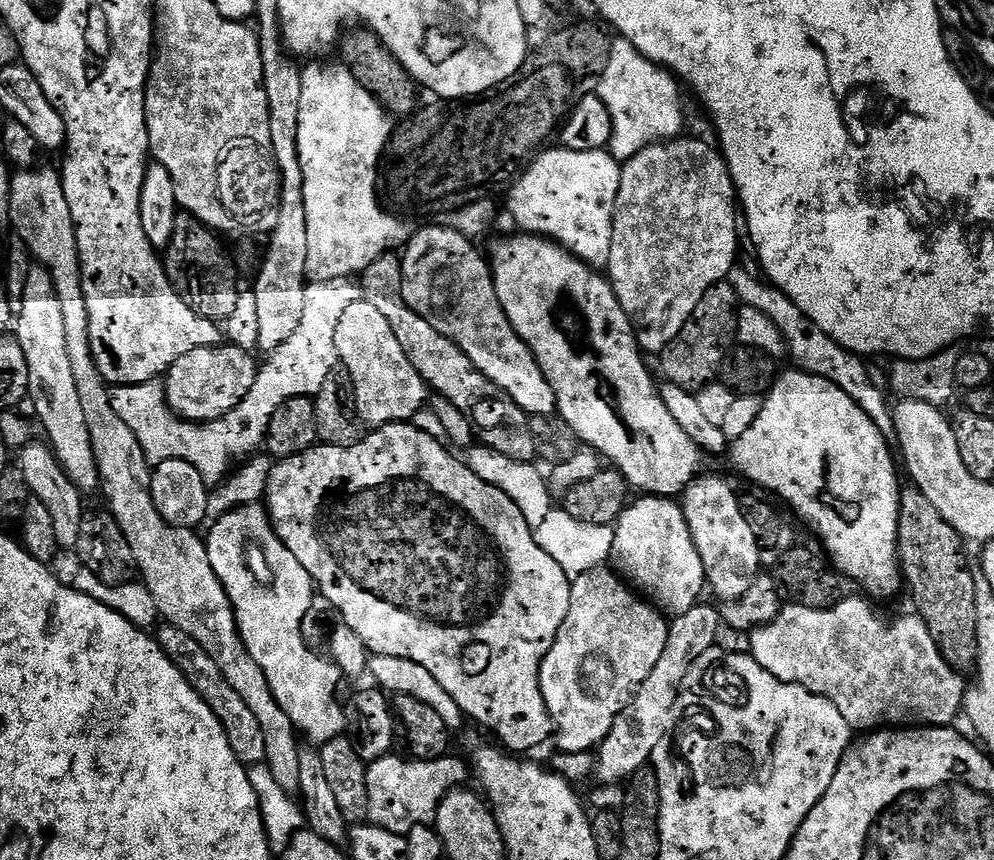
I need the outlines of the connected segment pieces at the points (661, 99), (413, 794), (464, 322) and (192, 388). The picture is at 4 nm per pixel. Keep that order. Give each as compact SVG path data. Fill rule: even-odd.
M626 39L612 40L610 58L600 79L598 95L610 110L612 141L607 151L621 162L634 158L651 144L662 144L677 139L684 128L684 108L680 105L681 85L667 68L661 68L646 58Z
M389 754L368 765L366 790L370 798L368 820L377 828L407 834L420 824L431 825L436 819L436 811L442 798L463 785L470 776L467 763L455 760L452 754L437 760L403 760L397 754Z
M447 226L424 228L417 236L415 233L402 252L404 265L400 293L404 295L404 301L408 303L410 310L426 318L426 322L430 322L434 330L446 334L446 338L454 341L468 355L470 362L474 362L476 369L486 374L486 378L490 378L490 382L494 382L494 386L506 393L529 417L553 415L556 412L554 390L550 382L546 382L544 371L537 366L534 354L526 346L526 342L522 342L522 338L510 326L494 290L489 261L485 253L483 256L472 244L475 243L469 237Z
M233 346L199 348L182 354L163 377L164 397L177 416L193 422L217 420L234 410L250 394L256 381L258 360L251 351Z

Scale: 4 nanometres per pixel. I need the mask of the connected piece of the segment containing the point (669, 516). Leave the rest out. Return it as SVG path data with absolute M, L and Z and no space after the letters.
M644 494L636 499L625 507L612 529L611 567L661 613L672 618L686 614L686 610L701 603L700 595L706 592L706 581L702 558L686 526L684 509L675 499L663 496Z

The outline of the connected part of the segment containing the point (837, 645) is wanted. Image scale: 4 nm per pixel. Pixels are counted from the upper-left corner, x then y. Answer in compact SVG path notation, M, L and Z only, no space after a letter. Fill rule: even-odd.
M844 598L841 599L839 604L835 604L833 608L807 608L801 604L789 603L787 606L781 607L780 613L774 618L774 622L770 622L761 628L755 628L750 633L750 640L752 640L750 654L758 662L758 666L762 666L762 670L774 674L774 678L778 678L787 684L797 684L814 694L818 694L822 698L826 698L830 702L834 702L834 706L838 706L838 714L842 718L846 718L846 722L853 730L860 731L861 728L861 733L868 734L873 730L884 730L889 726L919 730L925 726L951 725L953 723L952 719L956 715L958 717L961 715L964 706L964 693L966 691L966 683L964 684L965 677L957 672L955 668L951 668L942 658L942 654L938 650L938 646L926 626L926 622L921 620L919 615L900 616L897 620L892 621L883 620L871 608L873 605L867 599L864 600L848 600L848 598Z

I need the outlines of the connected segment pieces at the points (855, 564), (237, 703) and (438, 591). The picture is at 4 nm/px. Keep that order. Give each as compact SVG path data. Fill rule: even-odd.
M791 371L784 377L781 375L768 389L754 426L742 438L731 441L732 464L750 483L777 492L816 531L828 551L831 567L845 581L857 580L873 601L888 600L900 584L902 588L898 538L902 483L896 477L893 449L850 394L834 386L834 382L826 382L809 372Z
M167 622L161 623L159 628L160 633L155 633L154 636L156 643L171 658L174 666L178 666L180 673L190 682L190 686L194 686L194 690L206 701L210 710L214 710L214 714L223 726L226 738L230 742L230 750L234 750L240 763L245 766L264 763L266 738L262 734L262 726L258 726L258 718L254 718L250 706L246 706L246 702L242 702L238 690L234 690L234 686L230 686L230 682L226 682L226 674L222 674L222 670L218 670L218 662L214 662L214 658L210 658L210 654L206 654L206 650L202 650L202 646L198 646L198 642L194 642L194 638L190 638L190 634L186 634L186 630L178 630Z
M411 422L379 425L349 448L317 443L302 454L281 460L273 467L266 497L268 516L272 519L272 529L286 550L290 550L290 554L294 554L294 558L298 558L298 562L302 562L304 569L312 575L319 595L337 608L350 630L362 638L369 653L406 658L410 662L418 662L418 666L426 666L426 670L438 678L442 690L458 702L461 712L469 721L477 720L492 728L493 734L501 740L499 743L509 753L528 754L531 748L538 747L554 732L540 689L540 667L550 646L554 646L554 638L558 638L558 630L562 630L566 610L570 610L572 580L562 566L558 566L558 562L554 562L554 558L538 546L535 531L527 525L522 510L510 497L495 486L488 485L471 471L463 459L455 460L443 447L445 445L441 441L416 429Z

